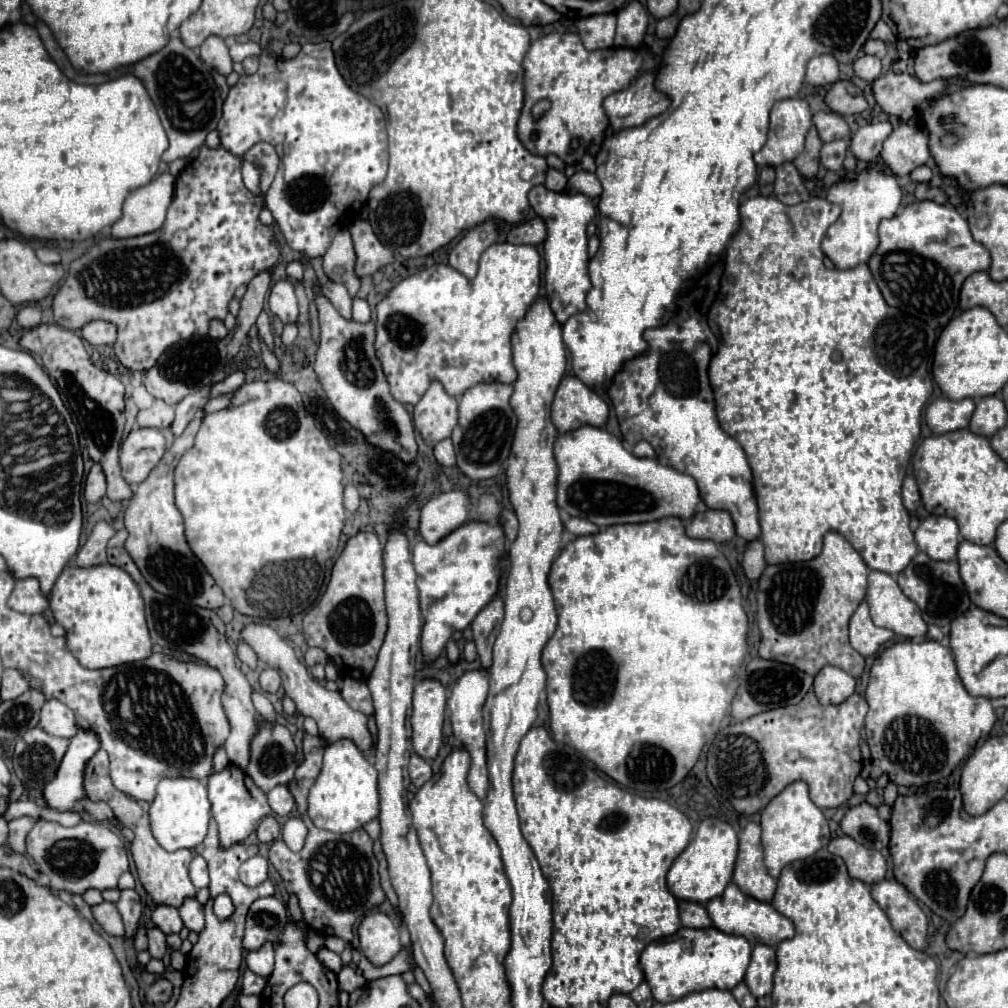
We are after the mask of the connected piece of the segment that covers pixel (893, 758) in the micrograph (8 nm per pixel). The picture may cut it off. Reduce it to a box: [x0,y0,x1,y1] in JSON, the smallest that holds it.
[866,640,996,786]

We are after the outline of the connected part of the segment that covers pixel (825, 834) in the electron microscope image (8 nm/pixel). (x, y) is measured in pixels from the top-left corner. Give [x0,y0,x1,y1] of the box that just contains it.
[760,780,830,878]

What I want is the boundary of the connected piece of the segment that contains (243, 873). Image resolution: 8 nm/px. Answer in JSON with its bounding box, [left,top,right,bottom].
[240,854,268,886]

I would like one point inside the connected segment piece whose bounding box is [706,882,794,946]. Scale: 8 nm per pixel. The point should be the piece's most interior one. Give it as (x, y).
(734, 913)

